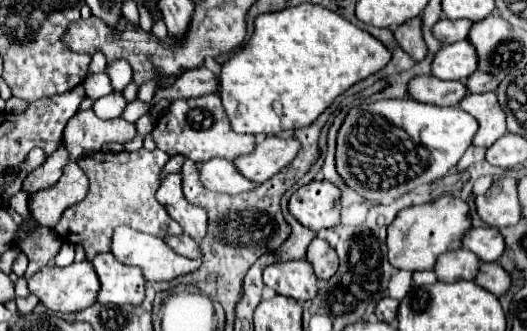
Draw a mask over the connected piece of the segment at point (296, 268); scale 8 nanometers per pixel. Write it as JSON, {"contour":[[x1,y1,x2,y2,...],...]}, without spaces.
{"contour":[[290,260,276,262,264,270,264,284,274,288,276,294,294,298,298,302,306,302,316,298,316,274,306,260]]}

